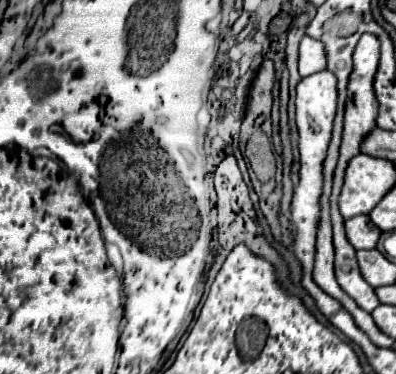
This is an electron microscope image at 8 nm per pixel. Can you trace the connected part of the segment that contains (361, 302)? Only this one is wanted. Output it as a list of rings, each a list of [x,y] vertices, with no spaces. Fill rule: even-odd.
[[[337,207],[331,209],[331,225],[335,247],[335,279],[363,311],[373,311],[379,305],[379,299],[375,297],[373,287],[363,281],[359,267],[355,265],[355,249],[351,249],[351,245],[347,245],[347,237],[343,237],[343,217],[339,215]]]

